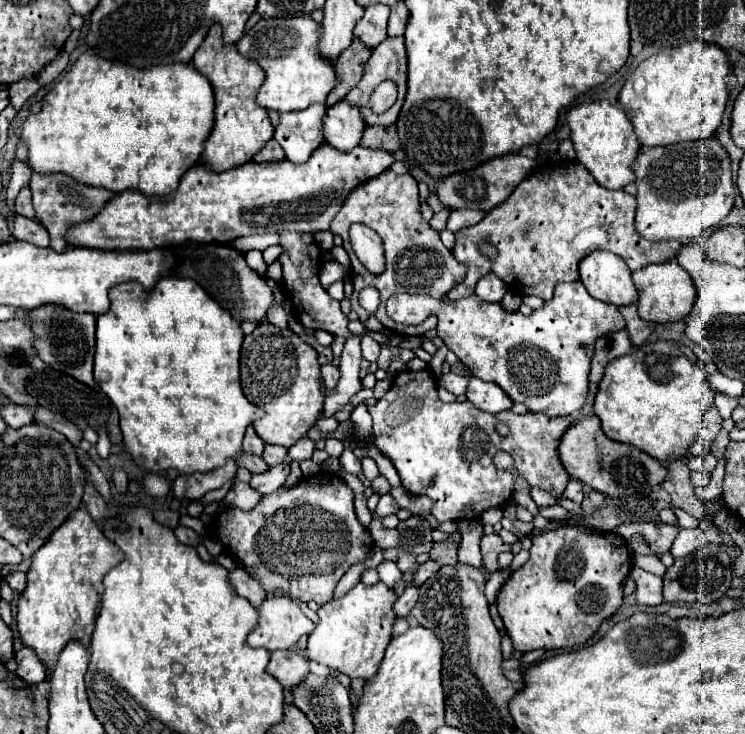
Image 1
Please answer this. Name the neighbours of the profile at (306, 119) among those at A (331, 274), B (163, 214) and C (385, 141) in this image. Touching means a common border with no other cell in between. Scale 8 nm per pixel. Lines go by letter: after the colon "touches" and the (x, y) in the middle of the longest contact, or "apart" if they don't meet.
A: apart
B: touches (306, 160)
C: apart

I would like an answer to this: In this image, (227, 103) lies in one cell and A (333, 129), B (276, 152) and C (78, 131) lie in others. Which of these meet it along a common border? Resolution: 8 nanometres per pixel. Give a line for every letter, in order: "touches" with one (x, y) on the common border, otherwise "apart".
A: apart
B: touches (261, 148)
C: touches (214, 103)

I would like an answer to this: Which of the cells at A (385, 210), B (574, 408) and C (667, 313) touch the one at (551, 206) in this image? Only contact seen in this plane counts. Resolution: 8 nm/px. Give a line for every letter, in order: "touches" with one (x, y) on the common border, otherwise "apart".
A: touches (465, 273)
B: touches (555, 287)
C: touches (653, 263)

